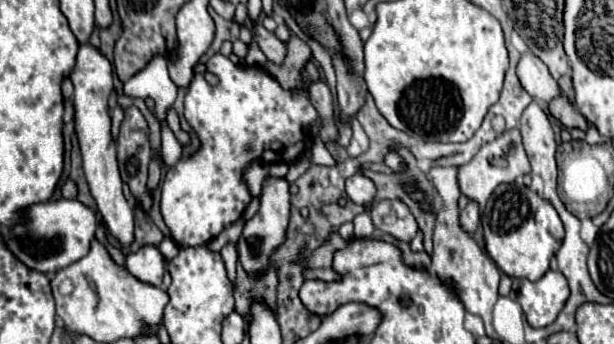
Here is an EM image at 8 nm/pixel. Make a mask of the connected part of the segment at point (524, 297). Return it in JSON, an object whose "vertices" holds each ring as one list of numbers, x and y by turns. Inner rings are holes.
{"vertices":[[549,270,537,282,515,278,509,296,521,304,529,326,543,328,549,326,565,306,565,300,569,298,569,284,561,272]]}

